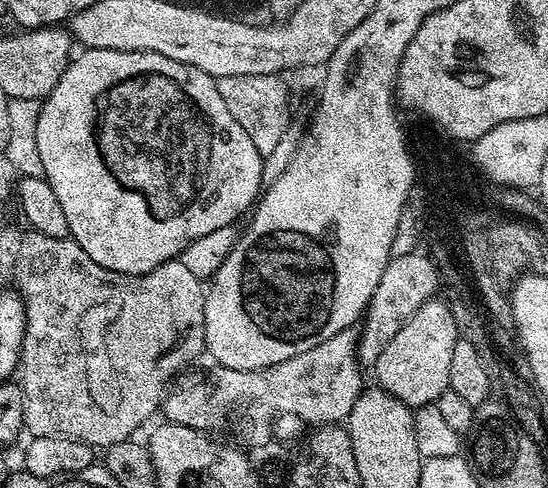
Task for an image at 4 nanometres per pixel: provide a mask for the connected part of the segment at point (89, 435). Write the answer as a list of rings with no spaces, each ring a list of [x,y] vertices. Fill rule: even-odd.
[[[30,231],[26,235],[28,243],[22,243],[21,255],[18,259],[18,273],[16,280],[19,281],[18,294],[21,296],[22,302],[26,304],[26,331],[23,333],[24,341],[22,342],[21,362],[24,366],[21,368],[20,386],[24,393],[24,427],[31,436],[39,435],[40,437],[52,437],[53,435],[62,435],[66,439],[79,439],[80,442],[88,444],[95,449],[105,449],[116,445],[120,441],[131,438],[135,433],[134,430],[149,417],[153,411],[157,412],[162,406],[162,400],[167,394],[168,388],[171,386],[170,378],[178,375],[190,362],[194,363],[206,351],[206,334],[204,333],[204,305],[206,304],[206,291],[204,290],[203,280],[196,277],[196,273],[190,272],[181,261],[181,258],[169,259],[164,265],[160,265],[156,269],[152,269],[143,275],[125,275],[124,273],[116,273],[112,269],[104,269],[104,265],[96,265],[96,261],[92,261],[92,257],[88,257],[88,253],[84,253],[84,249],[80,249],[80,245],[75,239],[69,237],[61,239],[60,237],[44,237],[44,233],[39,231]]]

